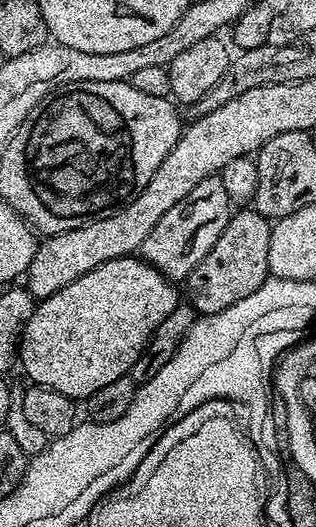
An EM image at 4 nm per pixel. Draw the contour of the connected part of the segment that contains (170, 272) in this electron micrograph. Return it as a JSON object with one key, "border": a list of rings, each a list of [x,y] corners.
{"border":[[[214,175],[203,179],[189,194],[185,194],[185,198],[181,198],[181,202],[177,202],[177,206],[168,210],[165,218],[161,218],[153,230],[149,230],[149,238],[145,238],[141,249],[142,259],[168,280],[186,281],[197,262],[201,262],[213,248],[232,214],[233,205],[225,191],[222,177]]]}

